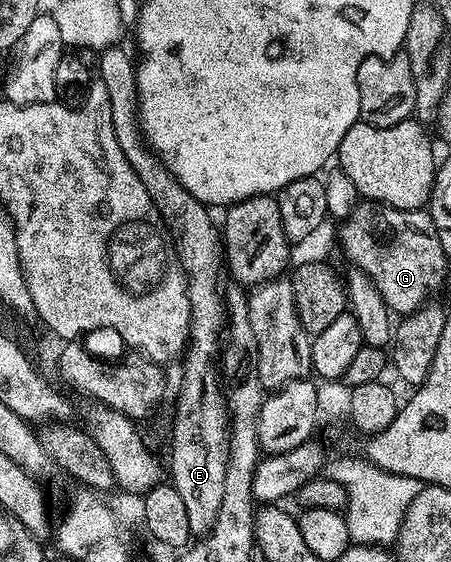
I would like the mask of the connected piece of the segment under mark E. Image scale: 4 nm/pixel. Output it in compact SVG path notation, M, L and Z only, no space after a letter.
M111 47L101 50L98 61L98 71L96 67L97 76L104 83L104 87L108 87L108 103L112 103L112 127L116 131L116 143L120 143L120 151L124 151L124 159L128 159L128 163L132 163L132 171L136 171L136 175L140 175L140 183L144 183L144 191L148 191L148 199L152 199L152 203L156 207L156 211L160 211L160 219L166 224L166 232L169 240L172 242L172 247L178 256L178 262L182 268L183 275L186 276L186 294L188 295L188 303L190 304L190 334L184 350L182 361L182 382L178 385L178 402L174 405L174 434L170 437L170 465L168 461L168 477L169 480L176 487L176 491L180 491L180 500L184 503L184 508L188 511L188 527L191 534L205 535L210 532L216 521L216 515L220 511L220 503L226 499L226 488L224 487L224 471L228 467L228 455L230 454L230 407L227 404L224 386L220 380L220 338L223 336L224 330L228 325L228 318L226 315L226 299L224 296L224 280L222 281L222 273L224 277L224 242L220 232L219 222L214 222L214 217L209 208L203 205L190 194L190 192L168 171L167 167L155 154L147 147L144 138L138 128L138 118L136 116L138 111L138 93L136 86L138 84L138 75L136 72L136 61L133 56L131 58L121 47Z

